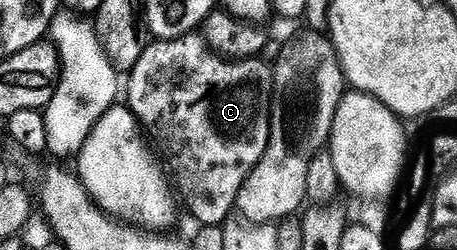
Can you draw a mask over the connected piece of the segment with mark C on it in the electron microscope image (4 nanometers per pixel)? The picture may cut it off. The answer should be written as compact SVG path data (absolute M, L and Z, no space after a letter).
M190 34L180 36L177 40L154 39L152 42L146 43L139 62L135 62L133 71L128 73L129 100L127 100L127 107L133 111L138 124L143 126L144 135L148 137L152 147L159 153L160 159L175 185L175 192L180 203L184 207L185 204L189 207L190 212L200 225L222 225L228 219L230 215L228 212L232 213L234 211L237 196L241 193L241 189L245 187L245 180L266 151L266 143L269 140L269 114L271 111L271 68L268 63L264 64L263 61L264 59L261 58L240 62L226 60L210 50L200 35Z

